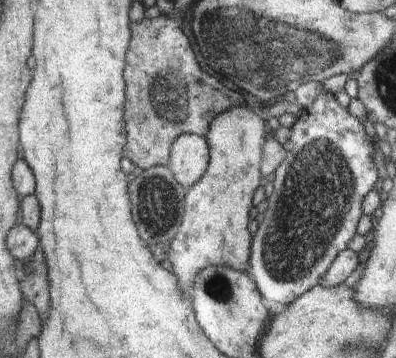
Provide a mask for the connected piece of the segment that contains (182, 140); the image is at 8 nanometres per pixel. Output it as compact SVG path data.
M181 135L169 156L174 178L185 187L194 187L209 168L209 144L202 136Z

